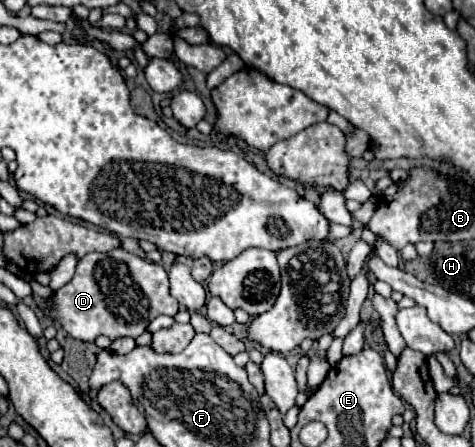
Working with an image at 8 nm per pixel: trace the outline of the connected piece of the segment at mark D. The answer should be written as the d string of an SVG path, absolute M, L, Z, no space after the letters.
M123 248L105 254L91 252L81 258L73 280L57 290L47 304L49 308L45 314L57 318L73 338L83 342L93 342L101 334L111 340L121 336L137 338L159 314L177 314L177 300L169 294L167 272L159 264L139 258Z

